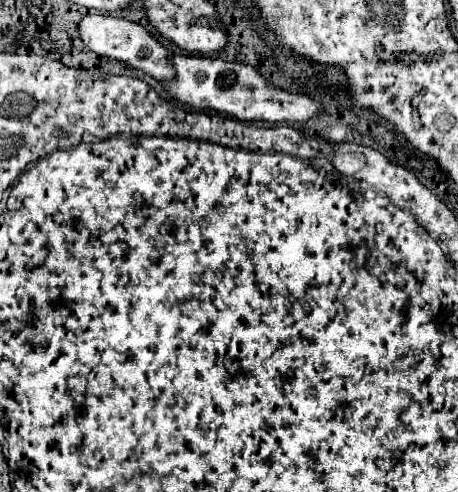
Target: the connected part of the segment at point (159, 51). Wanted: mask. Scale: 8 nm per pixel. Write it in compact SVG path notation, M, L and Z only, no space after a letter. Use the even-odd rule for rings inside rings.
M89 13L89 15L83 17L79 29L81 29L79 35L85 41L85 45L89 45L89 49L95 51L97 55L125 61L125 63L145 71L147 75L155 77L161 83L163 81L171 81L175 77L175 69L171 67L171 53L169 53L169 49L157 37L153 37L143 25L127 21L127 19L121 19L121 17Z

